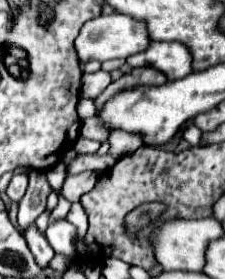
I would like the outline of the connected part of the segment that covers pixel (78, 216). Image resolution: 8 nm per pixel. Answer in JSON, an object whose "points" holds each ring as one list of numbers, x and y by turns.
{"points":[[74,202,66,218,68,218,76,228,78,228,78,240,76,240,76,246,80,246,80,244,82,244,82,238,84,238,84,232,86,232,86,228,88,228,86,212,84,212,82,204,80,204,80,202]]}

